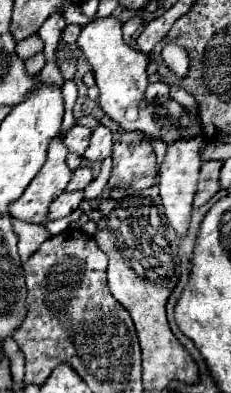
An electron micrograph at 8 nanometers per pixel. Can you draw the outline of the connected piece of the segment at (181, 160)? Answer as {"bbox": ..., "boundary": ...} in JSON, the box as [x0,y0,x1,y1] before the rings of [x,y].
{"bbox":[160,137,204,237],"boundary":[[[204,137],[188,139],[188,143],[172,143],[168,147],[162,171],[160,171],[160,197],[164,205],[164,213],[168,217],[168,223],[176,229],[178,237],[186,237],[188,225],[190,225],[190,211],[192,211],[192,199],[196,193],[198,183],[198,171],[200,171],[200,153],[198,147],[204,145]]]}

